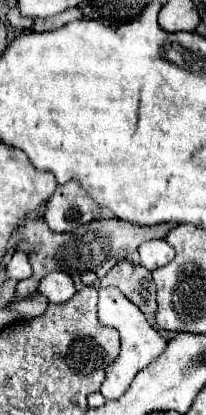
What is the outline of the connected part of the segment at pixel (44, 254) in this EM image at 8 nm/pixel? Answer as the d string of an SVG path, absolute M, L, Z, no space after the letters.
M22 220L16 226L18 240L16 248L24 246L26 254L30 258L32 270L34 270L34 280L40 280L44 274L50 274L54 270L62 270L66 274L84 274L84 272L96 272L98 278L102 278L112 266L116 266L122 258L130 258L132 252L138 250L138 246L146 240L156 240L164 238L170 228L176 224L166 222L158 226L134 226L126 220L96 220L90 224L84 224L76 228L76 232L68 234L56 234L52 232L44 220Z

